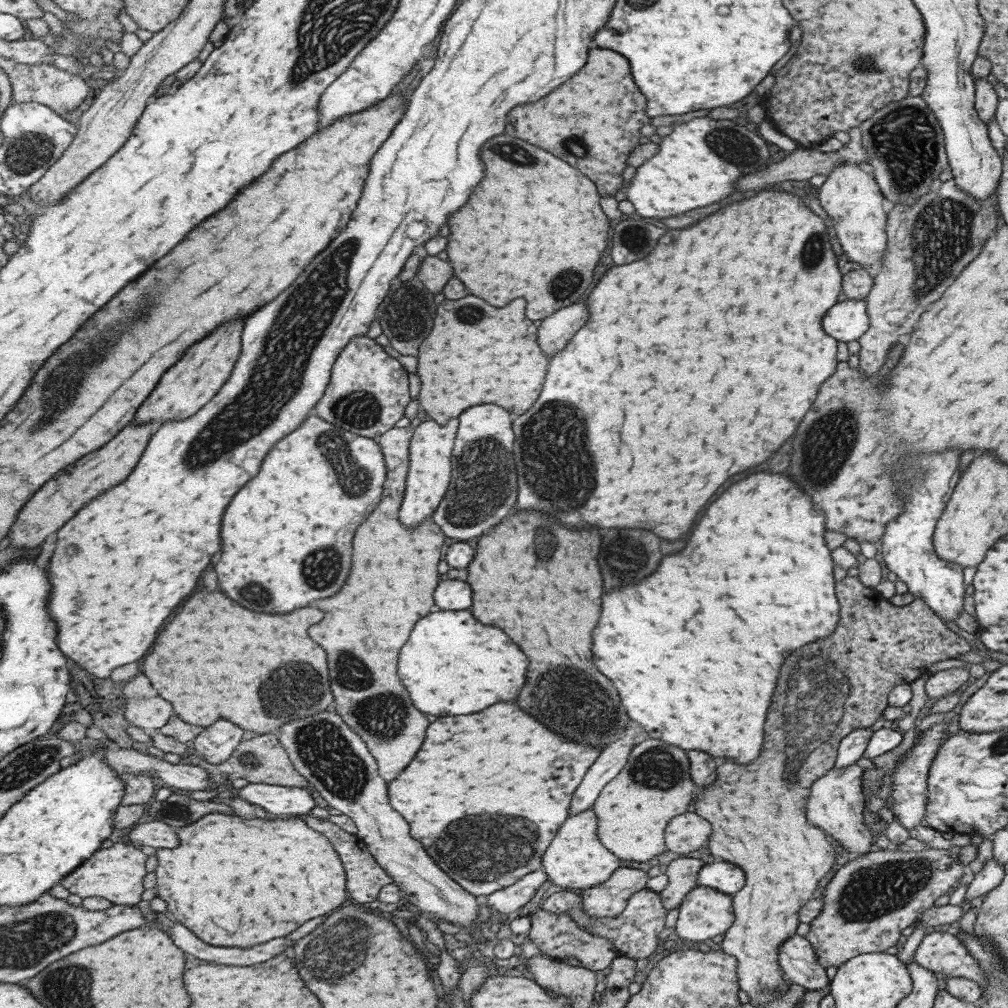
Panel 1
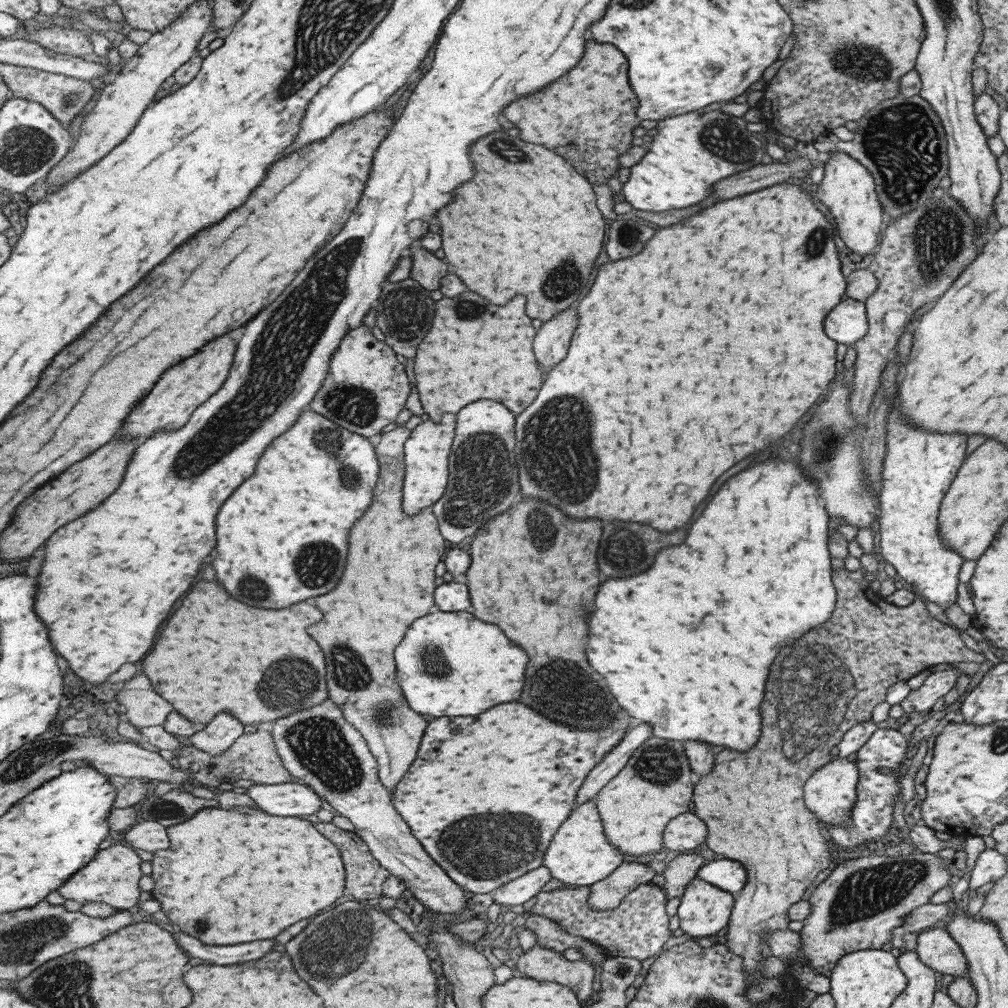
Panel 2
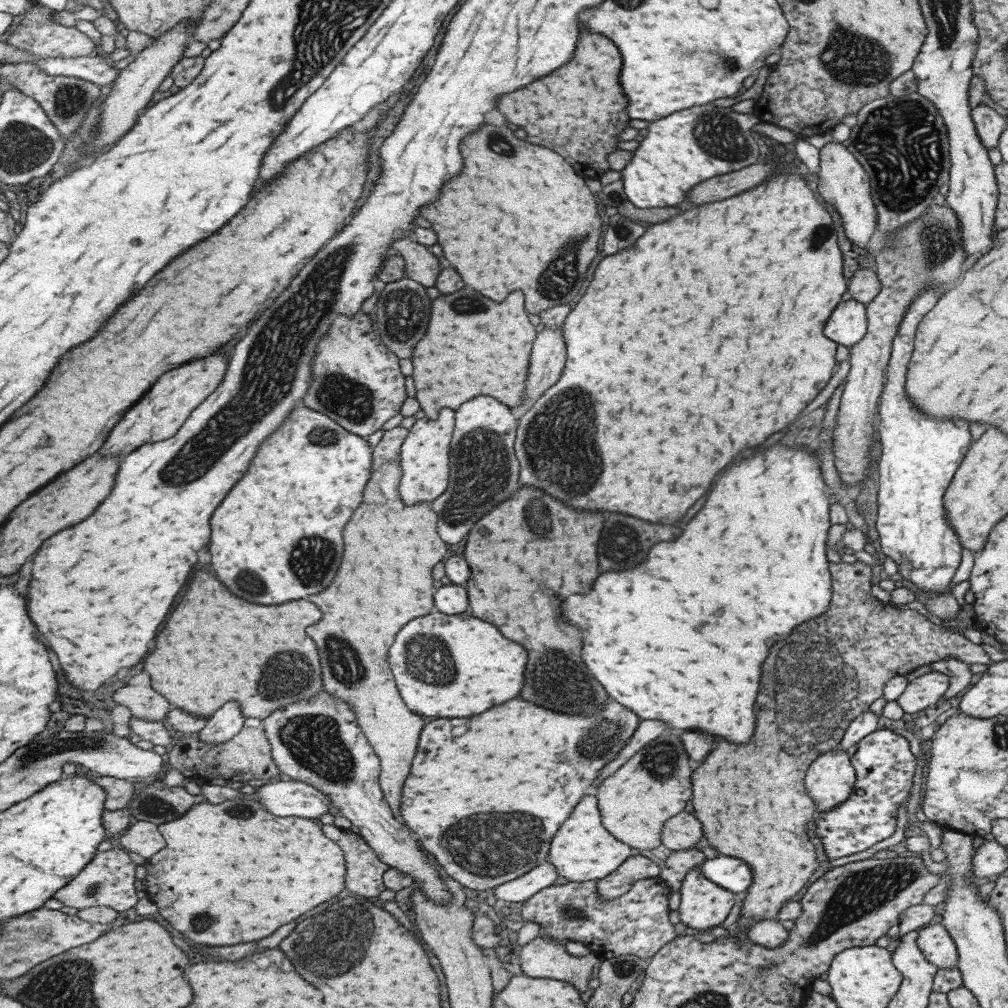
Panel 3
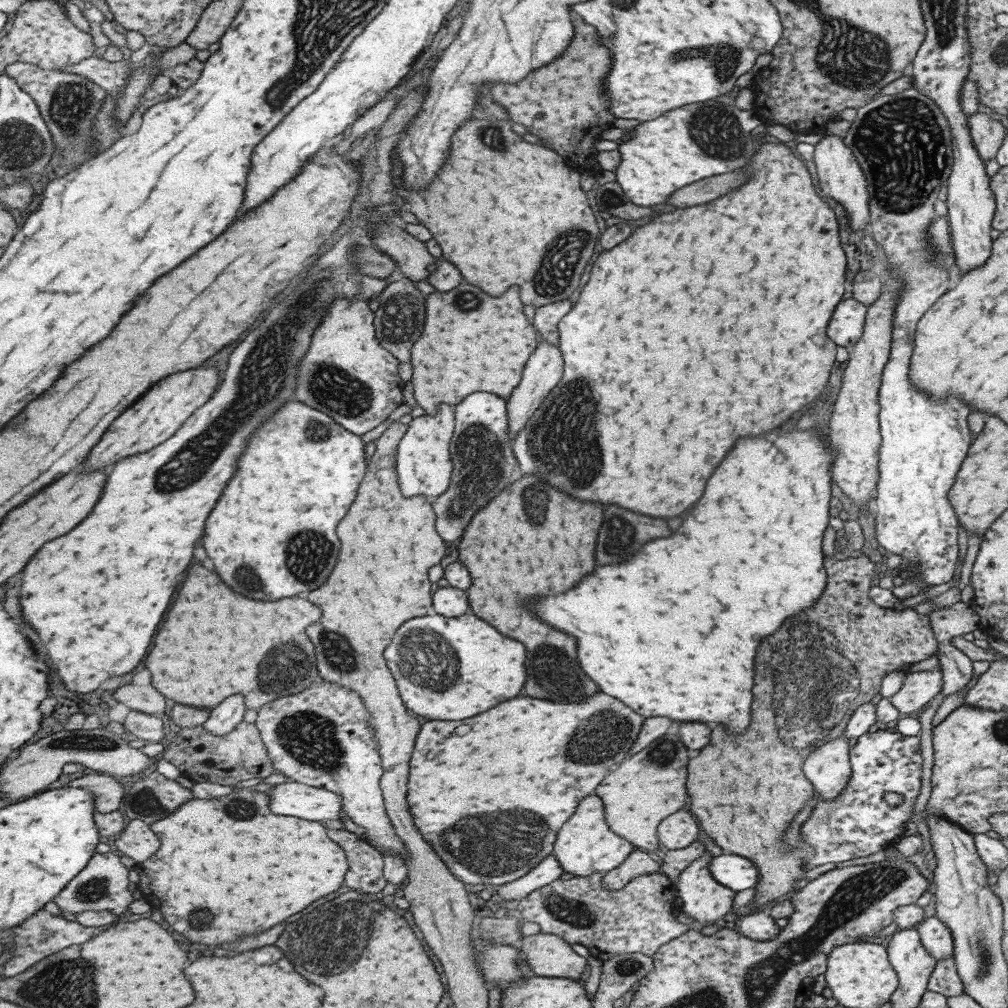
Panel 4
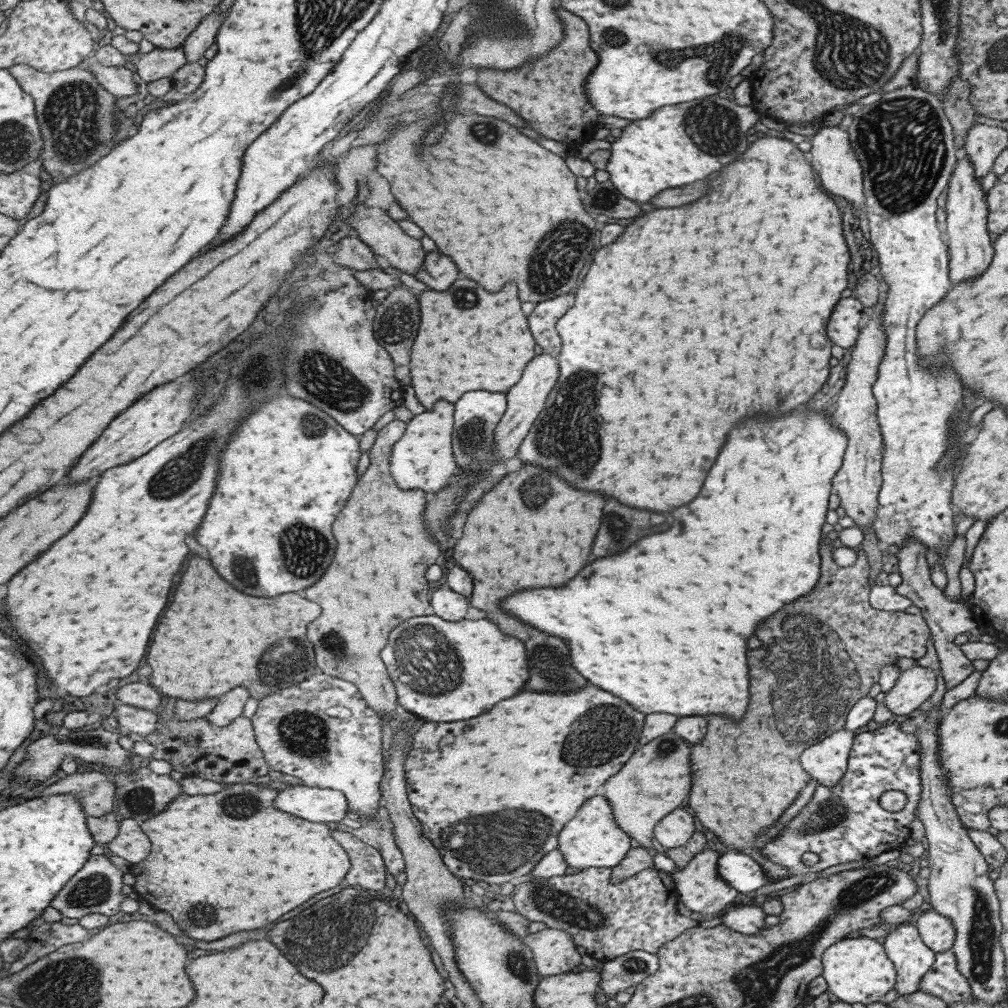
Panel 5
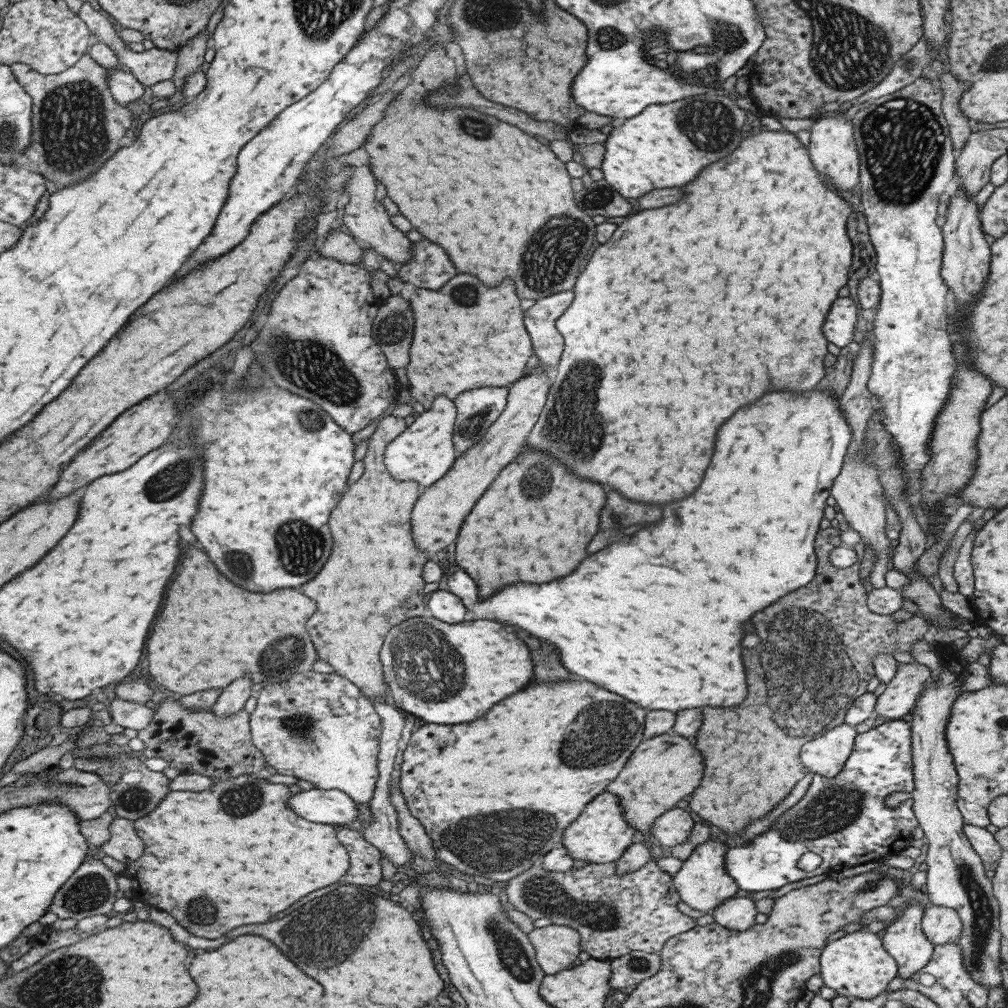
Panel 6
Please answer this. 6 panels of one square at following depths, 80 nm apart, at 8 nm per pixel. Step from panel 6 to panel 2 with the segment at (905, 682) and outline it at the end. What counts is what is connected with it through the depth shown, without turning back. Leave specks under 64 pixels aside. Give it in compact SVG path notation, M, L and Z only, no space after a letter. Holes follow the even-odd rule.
M949 669L929 674L921 686L910 690L899 705L903 712L921 712L930 709L944 694L947 694L957 682L959 671Z

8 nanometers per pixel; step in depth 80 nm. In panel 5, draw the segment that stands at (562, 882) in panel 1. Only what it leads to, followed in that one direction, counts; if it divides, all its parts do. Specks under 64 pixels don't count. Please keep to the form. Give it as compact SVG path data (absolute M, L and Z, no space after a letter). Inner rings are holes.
M601 794L588 798L583 806L579 807L575 817L563 825L563 830L558 832L557 849L561 852L567 866L588 869L591 867L611 869L619 864L625 853L631 848L630 836L613 821L609 801Z

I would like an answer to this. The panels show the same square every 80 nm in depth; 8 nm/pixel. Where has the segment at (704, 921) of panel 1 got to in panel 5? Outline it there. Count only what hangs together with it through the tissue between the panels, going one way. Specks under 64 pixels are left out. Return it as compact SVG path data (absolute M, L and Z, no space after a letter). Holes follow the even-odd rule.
M705 846L687 862L687 864L671 874L678 899L691 911L705 916L719 915L727 906L731 906L737 891L717 874L717 859L721 854Z

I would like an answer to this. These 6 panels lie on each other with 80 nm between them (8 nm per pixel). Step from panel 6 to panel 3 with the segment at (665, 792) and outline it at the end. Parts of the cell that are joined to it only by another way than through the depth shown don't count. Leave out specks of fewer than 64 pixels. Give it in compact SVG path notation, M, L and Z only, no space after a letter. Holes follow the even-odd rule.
M664 730L657 738L642 746L623 766L607 775L593 792L598 804L601 824L605 830L629 848L653 850L660 844L660 832L665 821L683 811L691 796L689 790L691 766L679 736Z

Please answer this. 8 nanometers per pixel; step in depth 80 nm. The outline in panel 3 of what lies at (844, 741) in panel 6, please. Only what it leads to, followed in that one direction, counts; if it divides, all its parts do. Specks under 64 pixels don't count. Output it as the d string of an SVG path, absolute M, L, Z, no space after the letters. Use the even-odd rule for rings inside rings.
M841 746L829 749L817 756L814 761L810 762L804 774L805 792L810 796L810 800L817 805L819 812L833 810L835 805L843 802L852 792L854 782L854 768L851 766L850 757L841 749Z

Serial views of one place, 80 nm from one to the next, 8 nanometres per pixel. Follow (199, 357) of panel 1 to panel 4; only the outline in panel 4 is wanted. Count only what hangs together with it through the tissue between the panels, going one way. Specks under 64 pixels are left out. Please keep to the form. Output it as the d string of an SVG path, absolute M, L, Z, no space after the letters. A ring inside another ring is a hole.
M195 368L189 372L173 374L159 382L153 390L149 390L133 408L128 408L123 416L111 425L108 432L95 446L95 450L85 462L85 470L101 470L129 456L149 452L152 448L168 441L188 418L197 412L206 402L209 402L217 384L219 370L213 368Z

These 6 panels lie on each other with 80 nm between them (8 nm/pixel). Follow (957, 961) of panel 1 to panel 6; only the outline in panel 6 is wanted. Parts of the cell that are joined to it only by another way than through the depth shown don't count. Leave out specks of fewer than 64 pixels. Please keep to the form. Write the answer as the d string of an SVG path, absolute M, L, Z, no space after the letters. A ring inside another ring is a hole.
M935 905L924 910L920 925L923 934L932 945L957 942L962 927L954 910Z

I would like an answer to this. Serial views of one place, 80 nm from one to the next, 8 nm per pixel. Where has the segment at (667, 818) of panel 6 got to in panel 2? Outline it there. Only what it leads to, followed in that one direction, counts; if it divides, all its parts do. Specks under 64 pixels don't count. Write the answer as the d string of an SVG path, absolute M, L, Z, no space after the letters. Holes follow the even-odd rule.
M689 812L673 818L662 832L662 846L675 852L692 850L703 840L705 840L705 824Z

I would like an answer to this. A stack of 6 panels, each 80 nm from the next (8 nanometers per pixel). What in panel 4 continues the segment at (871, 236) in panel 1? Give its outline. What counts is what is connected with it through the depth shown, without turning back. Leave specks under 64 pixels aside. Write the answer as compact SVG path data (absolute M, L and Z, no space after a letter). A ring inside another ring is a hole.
M825 135L814 144L812 154L813 166L815 166L815 174L817 174L818 190L821 190L827 198L839 202L849 216L851 230L861 230L867 222L868 200L866 189L866 180L863 171L849 150L848 146L842 141L841 137L836 135Z

